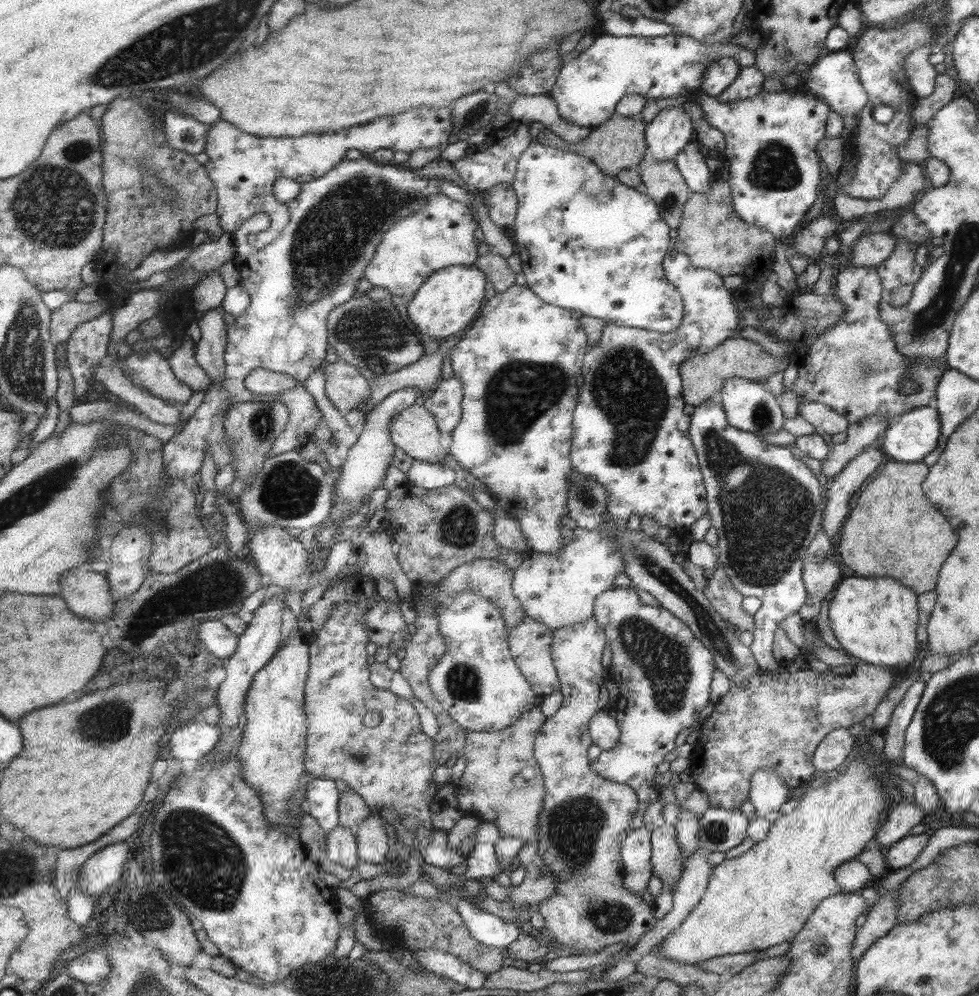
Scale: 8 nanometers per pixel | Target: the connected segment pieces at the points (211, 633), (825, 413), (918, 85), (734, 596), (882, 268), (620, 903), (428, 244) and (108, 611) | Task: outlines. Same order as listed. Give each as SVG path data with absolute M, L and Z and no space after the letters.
M220 619L201 622L197 626L197 637L217 659L229 658L237 650L237 636Z
M796 394L797 399L797 414L804 420L811 424L815 433L823 438L825 443L830 445L830 436L837 433L845 433L848 427L848 422L835 414L829 406L821 404L821 402L809 402L805 398L801 398L799 394Z
M929 43L919 45L903 61L903 70L918 98L931 95L934 89L934 78L938 75L933 65L927 61L931 49Z
M717 564L715 570L711 574L711 578L707 579L702 593L706 595L711 606L718 611L720 617L727 622L728 626L736 632L743 630L753 630L753 615L745 613L741 602L743 595L739 594L731 584L729 578L725 576L721 564Z
M892 234L895 247L888 258L876 267L885 294L907 283L915 284L922 277L923 268L914 262L917 243L909 243L896 238Z
M593 617L573 625L567 625L559 627L552 631L552 641L550 646L550 654L553 657L553 664L555 670L557 670L558 679L560 682L560 692L563 695L563 702L561 707L557 710L553 716L548 718L542 727L538 730L538 734L535 736L534 745L534 756L538 760L539 766L542 767L543 778L546 781L546 798L545 804L543 805L543 811L539 814L539 827L536 831L537 833L537 852L541 854L541 864L545 866L545 872L555 876L557 878L557 885L555 885L555 895L551 894L551 897L541 901L538 906L538 913L544 918L543 930L545 930L550 937L553 937L557 944L562 946L563 950L581 950L581 951L569 951L568 954L591 954L593 951L599 950L613 950L613 948L619 944L621 946L635 946L639 937L647 930L651 930L651 927L657 923L657 920L653 915L653 905L649 901L645 901L639 895L633 895L631 891L627 891L623 887L623 865L621 862L621 857L619 854L619 846L623 842L623 838L627 836L627 828L630 826L630 822L634 815L637 813L638 797L631 787L627 786L625 783L618 783L613 781L608 781L599 777L597 773L591 771L590 761L586 758L589 746L593 744L593 740L590 738L589 734L589 722L593 717L593 714L598 714L598 712L609 711L605 708L605 704L608 702L601 702L601 694L599 694L599 686L603 683L603 678L601 678L601 652L605 648L606 636L603 636L603 629L598 625Z
M440 191L430 194L426 200L426 206L415 212L412 216L403 218L382 237L382 241L375 250L375 254L367 264L363 272L363 277L369 284L377 288L385 288L393 296L403 296L403 294L413 294L426 282L435 272L446 269L449 266L465 266L475 263L477 258L477 240L475 232L479 227L469 216L469 210L461 202L453 202L447 196L443 196Z
M77 567L63 575L62 597L76 615L95 622L105 622L115 613L114 593L109 579L88 567Z

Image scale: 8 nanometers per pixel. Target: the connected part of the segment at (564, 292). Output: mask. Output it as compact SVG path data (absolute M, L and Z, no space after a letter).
M532 140L530 145L519 155L515 176L513 176L510 185L515 192L517 209L509 233L514 251L521 261L521 273L525 277L526 286L529 290L534 291L545 303L563 307L565 310L572 310L578 315L601 318L605 324L623 325L659 333L677 329L683 318L682 298L661 270L661 262L665 261L665 254L669 250L669 236L667 236L669 228L667 228L668 224L662 220L661 212L658 211L658 206L650 198L650 195L646 195L642 189L623 185L616 177L609 177L609 175L601 173L599 166L595 165L595 162L591 161L589 157L579 155L579 153L575 154L573 151L559 149L559 147L543 145L536 140Z

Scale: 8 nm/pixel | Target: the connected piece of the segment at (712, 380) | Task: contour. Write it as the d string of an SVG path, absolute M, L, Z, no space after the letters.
M738 336L735 339L729 338L722 345L717 346L712 352L693 355L693 357L685 359L683 364L679 365L683 402L696 407L713 396L714 392L720 392L723 381L731 377L739 377L762 383L767 380L767 377L771 373L777 371L783 372L783 369L791 362L792 359L789 358L783 358L783 360L773 358L771 354L767 354L767 350L763 350L757 343L753 343L752 341L744 340Z

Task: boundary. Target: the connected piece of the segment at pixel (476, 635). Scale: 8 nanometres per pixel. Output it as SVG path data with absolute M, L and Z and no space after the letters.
M461 591L447 595L437 605L437 631L445 644L447 651L441 655L439 662L431 668L427 683L434 692L434 698L441 704L454 723L466 731L495 732L506 729L518 721L525 713L537 705L538 697L534 694L530 683L514 662L510 654L509 634L499 615L499 609L489 601L489 597Z

